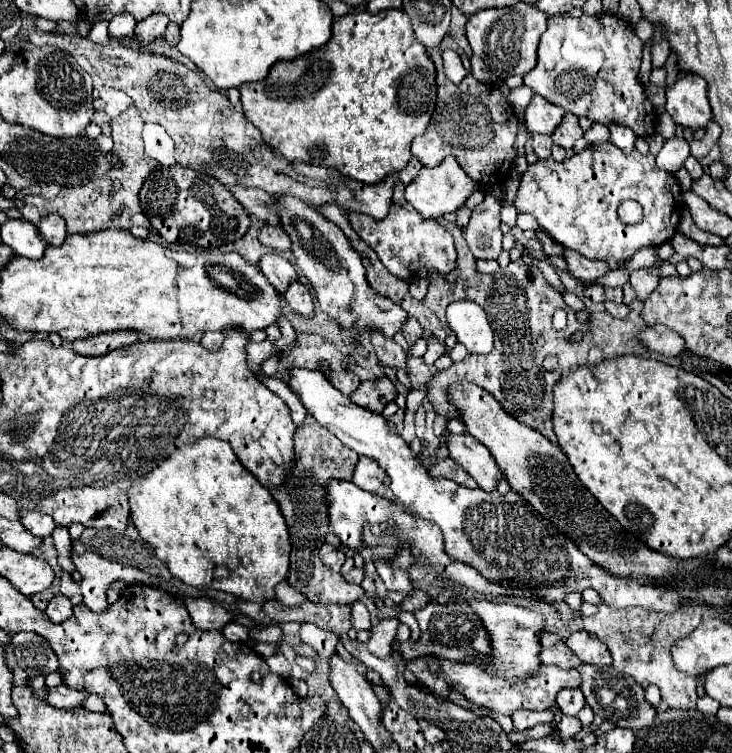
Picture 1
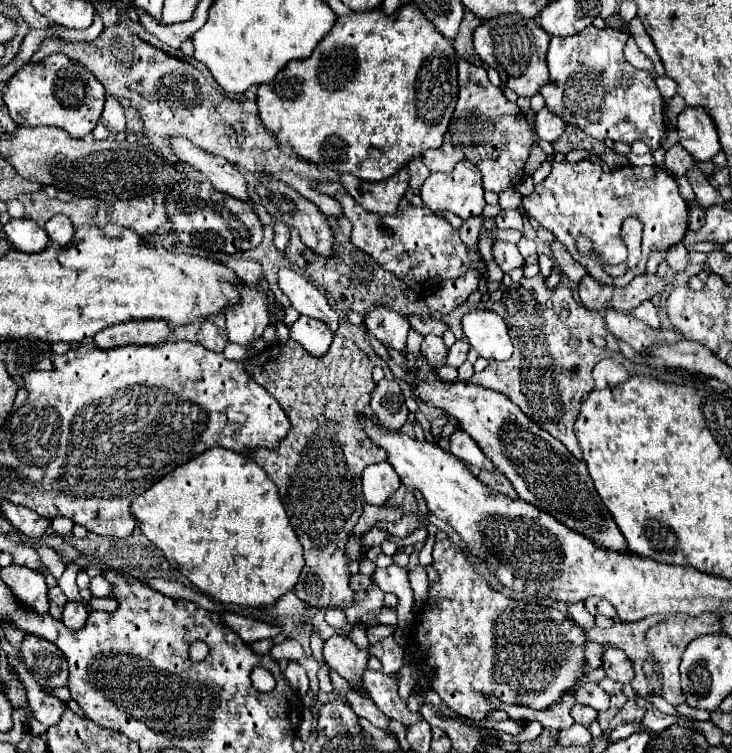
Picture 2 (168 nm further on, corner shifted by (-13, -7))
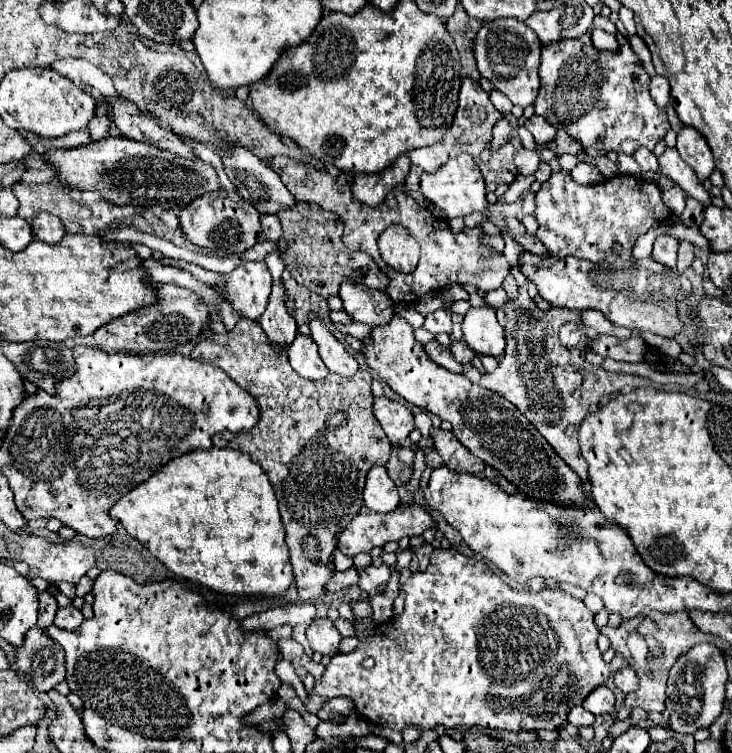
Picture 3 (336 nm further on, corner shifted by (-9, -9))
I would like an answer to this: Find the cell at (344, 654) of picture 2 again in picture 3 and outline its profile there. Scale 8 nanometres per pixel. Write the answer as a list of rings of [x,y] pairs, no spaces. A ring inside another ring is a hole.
[[[328,617],[312,621],[310,627],[306,629],[306,639],[308,639],[312,651],[316,651],[320,655],[334,655],[334,651],[336,651],[334,645],[328,647]]]

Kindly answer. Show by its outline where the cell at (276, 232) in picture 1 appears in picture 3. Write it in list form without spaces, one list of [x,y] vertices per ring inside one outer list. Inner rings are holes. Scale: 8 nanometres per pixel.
[[[262,215],[262,231],[266,239],[278,241],[280,239],[280,221],[276,215]]]

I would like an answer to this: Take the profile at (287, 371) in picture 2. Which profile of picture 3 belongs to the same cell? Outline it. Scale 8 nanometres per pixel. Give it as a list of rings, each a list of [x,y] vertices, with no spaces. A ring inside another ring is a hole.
[[[242,319],[232,331],[224,335],[200,337],[190,357],[218,365],[234,383],[254,395],[260,409],[258,425],[252,427],[252,431],[216,433],[212,437],[212,443],[214,447],[230,449],[236,449],[236,443],[244,443],[244,449],[266,471],[278,499],[282,525],[286,529],[286,545],[290,549],[298,597],[302,601],[308,601],[324,595],[324,585],[334,571],[332,553],[336,549],[336,539],[362,507],[362,489],[366,475],[374,467],[374,463],[386,463],[390,459],[392,445],[386,439],[380,423],[372,415],[372,375],[360,369],[354,379],[344,379],[338,375],[328,375],[322,381],[300,379],[300,375],[290,367],[286,353],[274,353],[272,345],[266,339],[266,333],[252,319]]]

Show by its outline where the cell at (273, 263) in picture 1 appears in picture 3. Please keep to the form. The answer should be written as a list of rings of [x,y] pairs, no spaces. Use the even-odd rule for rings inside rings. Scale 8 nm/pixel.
[[[318,317],[310,319],[310,331],[312,331],[312,339],[318,345],[318,353],[324,365],[328,367],[328,371],[340,377],[346,377],[346,379],[354,377],[358,371],[356,359],[344,349],[342,343],[338,343],[338,339],[326,329],[326,325]]]

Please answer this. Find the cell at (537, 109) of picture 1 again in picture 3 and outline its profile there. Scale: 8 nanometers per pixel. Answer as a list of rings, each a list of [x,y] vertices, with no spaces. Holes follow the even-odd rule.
[[[540,115],[530,117],[530,119],[526,121],[526,129],[534,135],[534,141],[536,141],[538,145],[546,145],[546,143],[552,141],[552,137],[556,135],[556,129],[554,129],[546,119],[542,119]]]

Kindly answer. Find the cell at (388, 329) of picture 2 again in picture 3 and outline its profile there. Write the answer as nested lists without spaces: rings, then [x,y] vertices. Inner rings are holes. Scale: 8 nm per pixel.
[[[356,281],[340,283],[338,297],[344,303],[344,311],[354,321],[368,323],[370,327],[386,325],[394,315],[394,303],[384,291],[364,287]]]

